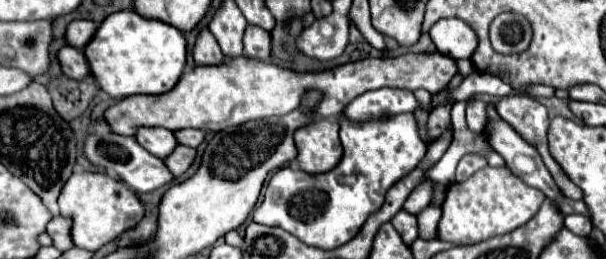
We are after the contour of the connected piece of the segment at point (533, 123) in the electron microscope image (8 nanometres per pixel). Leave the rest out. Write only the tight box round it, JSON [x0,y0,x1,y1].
[495,94,583,200]

